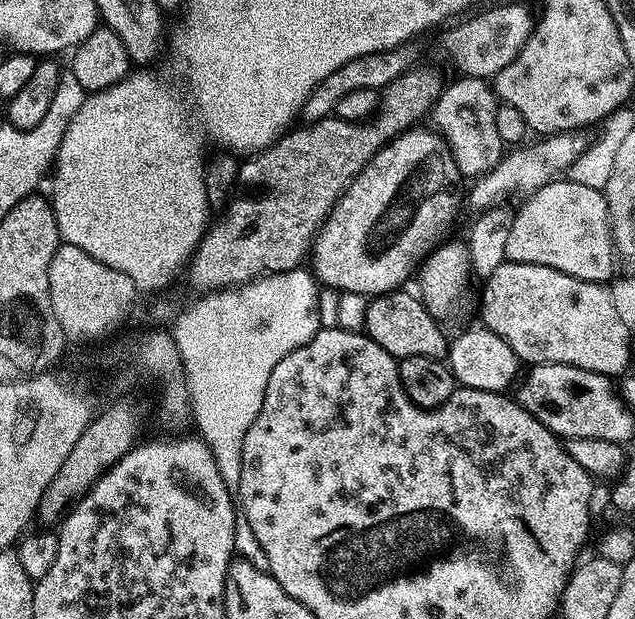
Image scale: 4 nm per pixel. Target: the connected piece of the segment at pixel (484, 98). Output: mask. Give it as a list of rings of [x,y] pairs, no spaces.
[[[461,76],[454,84],[446,83],[431,109],[432,127],[441,133],[455,158],[462,177],[480,178],[490,172],[503,155],[499,129],[495,126],[498,99],[490,85],[480,76]]]

